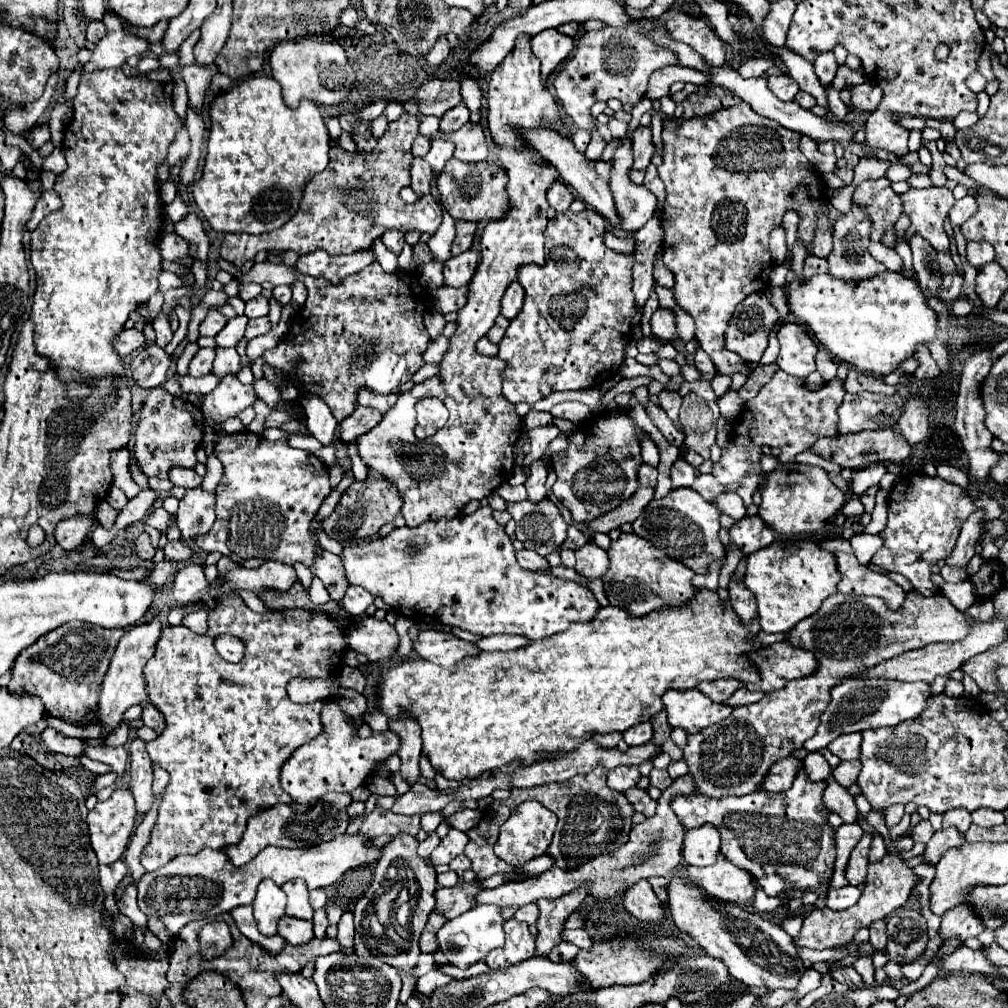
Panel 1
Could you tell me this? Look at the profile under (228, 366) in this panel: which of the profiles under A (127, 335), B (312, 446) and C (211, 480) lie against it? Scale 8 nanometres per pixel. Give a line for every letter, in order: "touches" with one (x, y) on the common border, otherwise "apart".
A: apart
B: apart
C: apart

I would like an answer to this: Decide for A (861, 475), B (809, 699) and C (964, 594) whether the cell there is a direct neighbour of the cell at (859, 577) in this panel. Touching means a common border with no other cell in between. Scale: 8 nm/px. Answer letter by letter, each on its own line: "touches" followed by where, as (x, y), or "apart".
A: apart
B: touches (875, 596)
C: apart

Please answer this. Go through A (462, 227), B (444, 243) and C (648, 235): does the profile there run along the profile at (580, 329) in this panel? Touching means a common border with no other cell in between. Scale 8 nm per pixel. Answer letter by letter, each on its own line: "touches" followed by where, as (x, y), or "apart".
A: apart
B: apart
C: touches (632, 278)

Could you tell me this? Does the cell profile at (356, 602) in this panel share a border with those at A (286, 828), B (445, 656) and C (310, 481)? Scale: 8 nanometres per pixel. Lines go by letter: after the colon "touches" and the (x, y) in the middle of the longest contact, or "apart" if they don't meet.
A: apart
B: apart
C: touches (344, 594)

